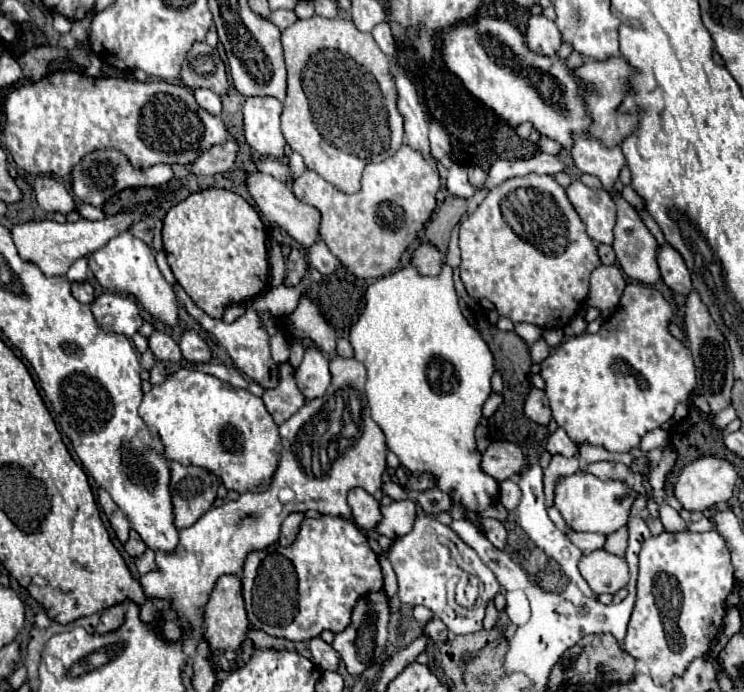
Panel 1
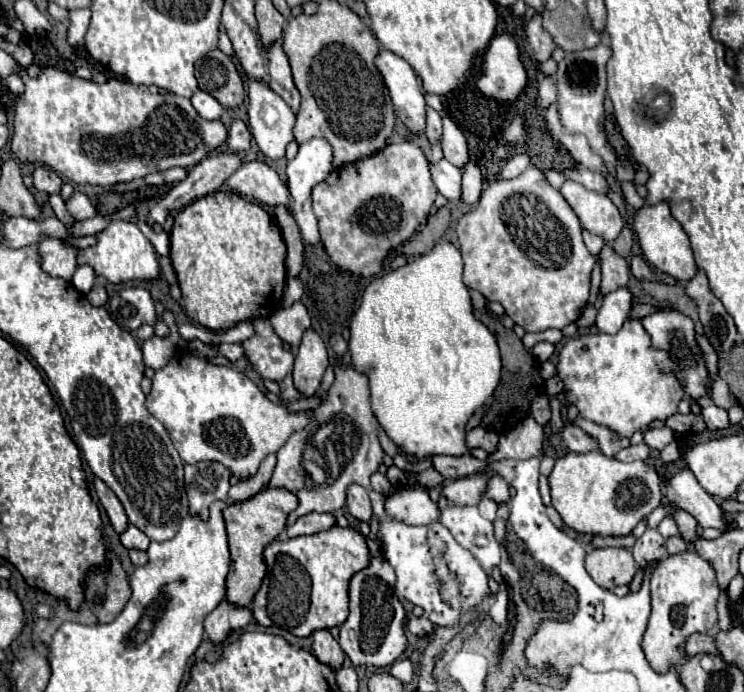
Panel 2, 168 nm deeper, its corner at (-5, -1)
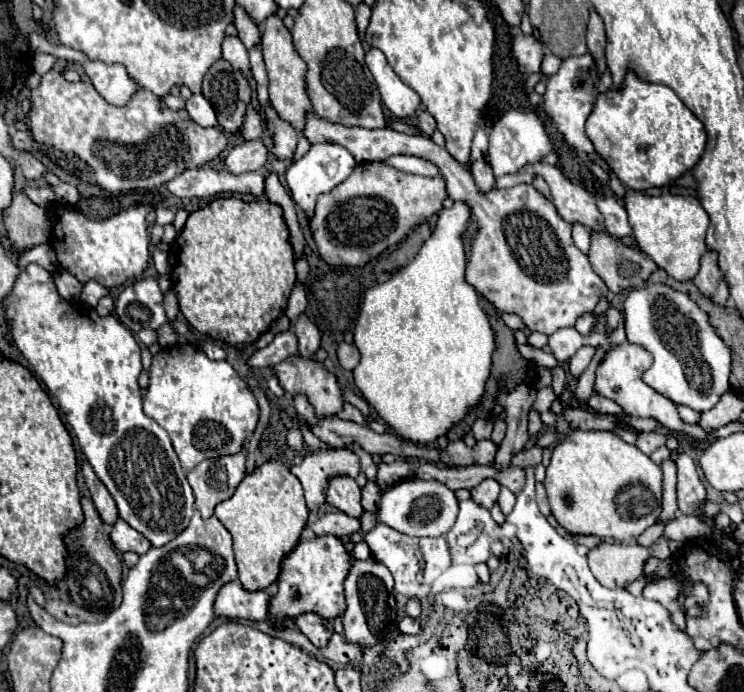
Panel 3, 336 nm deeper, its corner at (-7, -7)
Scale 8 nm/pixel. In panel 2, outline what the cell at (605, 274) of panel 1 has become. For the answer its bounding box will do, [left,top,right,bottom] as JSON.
[600,245,628,295]

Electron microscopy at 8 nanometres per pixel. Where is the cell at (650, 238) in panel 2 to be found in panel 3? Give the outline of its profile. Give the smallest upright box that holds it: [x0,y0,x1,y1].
[622,191,710,281]

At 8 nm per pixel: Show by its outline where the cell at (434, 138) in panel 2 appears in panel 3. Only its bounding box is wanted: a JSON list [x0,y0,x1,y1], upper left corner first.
[418,111,436,135]

